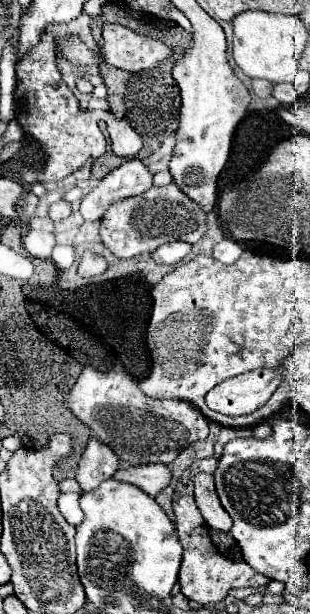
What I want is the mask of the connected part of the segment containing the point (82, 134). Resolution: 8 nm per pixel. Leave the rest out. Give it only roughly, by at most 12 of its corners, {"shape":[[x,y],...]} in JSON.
{"shape":[[44,33],[16,65],[16,119],[46,151],[48,181],[104,155]]}

